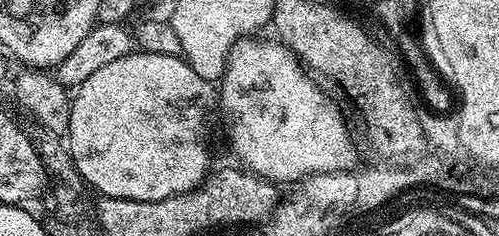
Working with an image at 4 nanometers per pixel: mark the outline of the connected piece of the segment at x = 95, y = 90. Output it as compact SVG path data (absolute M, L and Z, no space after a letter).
M136 49L131 55L120 57L108 65L103 65L102 69L95 70L90 74L90 77L75 88L74 94L71 96L72 112L66 132L66 146L78 173L93 192L110 198L128 198L149 203L150 201L162 201L171 195L181 195L192 191L204 182L210 171L210 166L208 167L208 107L215 108L217 106L218 91L209 80L200 76L194 77L194 81L190 81L190 83L192 85L180 87L180 85L172 85L172 83L168 85L168 81L166 81L166 87L164 87L164 81L160 81L160 79L140 81L140 49Z

